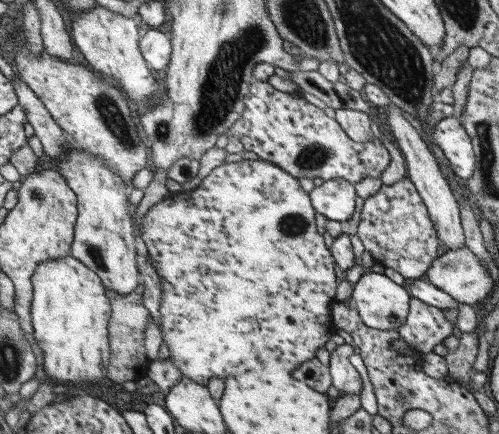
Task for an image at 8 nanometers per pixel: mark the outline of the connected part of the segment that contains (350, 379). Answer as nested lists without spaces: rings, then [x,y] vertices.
[[[351,344],[337,345],[332,351],[329,361],[329,370],[332,376],[332,386],[343,394],[360,394],[364,381],[352,362],[354,346]]]

